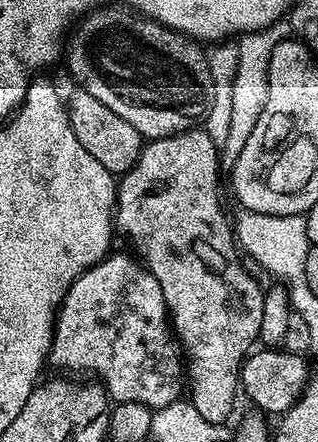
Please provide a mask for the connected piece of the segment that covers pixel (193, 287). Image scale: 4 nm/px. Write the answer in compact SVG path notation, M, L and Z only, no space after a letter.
M195 126L159 140L143 143L140 158L136 158L132 170L121 173L116 184L116 228L119 233L123 232L124 235L130 236L130 244L135 248L133 251L140 257L141 263L150 269L150 272L156 278L156 282L160 282L160 290L164 294L164 302L166 303L166 311L170 318L173 335L180 341L181 351L188 361L188 399L190 403L196 406L200 418L205 418L207 422L222 426L234 412L234 399L240 396L242 362L251 349L255 347L258 340L260 318L263 317L265 291L261 287L258 289L257 282L246 273L245 266L238 261L240 252L236 247L236 237L232 231L231 221L229 219L226 221L226 216L222 213L221 206L218 205L218 156L220 160L220 145L212 142L212 138L208 138L206 129L202 126Z

